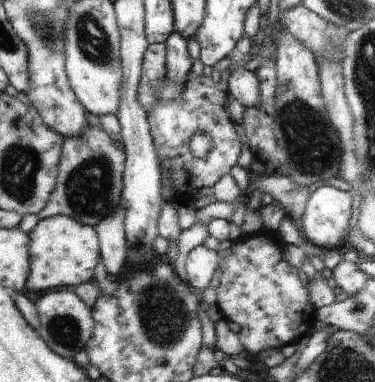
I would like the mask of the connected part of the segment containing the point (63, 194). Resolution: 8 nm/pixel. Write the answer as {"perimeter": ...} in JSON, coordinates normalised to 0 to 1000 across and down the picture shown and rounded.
{"perimeter":[[[237,330],[221,348],[221,359],[168,361],[168,390],[163,393],[163,416],[157,419],[157,442],[152,455],[152,484],[131,510],[125,537],[99,560],[104,573],[147,563],[173,563],[211,579],[229,592],[253,594],[269,573],[291,568],[323,531],[325,458],[333,432],[331,390],[296,364],[291,351],[259,332]]]}

